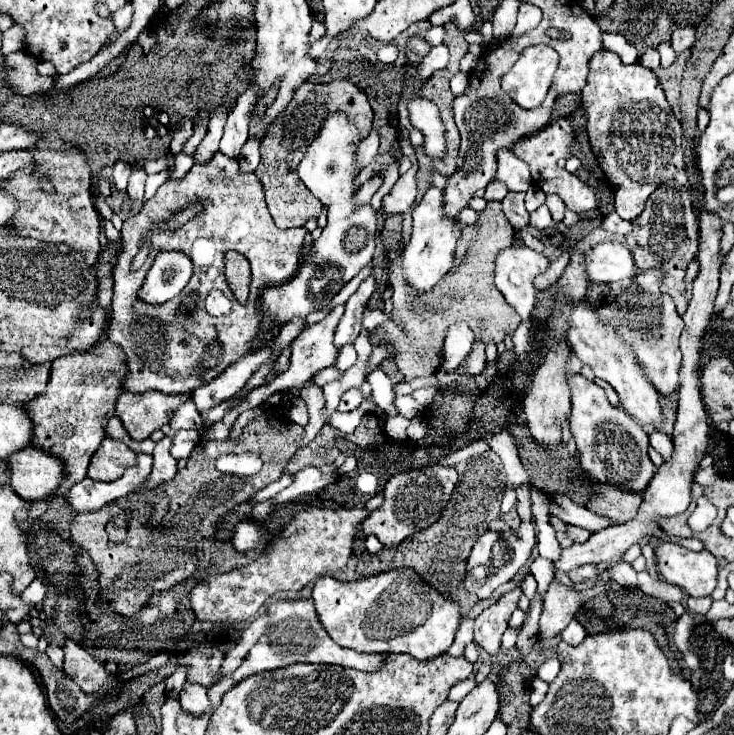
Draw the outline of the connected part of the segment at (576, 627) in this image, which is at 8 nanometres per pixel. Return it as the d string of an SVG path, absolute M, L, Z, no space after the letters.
M571 621L567 627L565 627L565 631L561 633L561 639L565 641L565 643L569 643L569 645L579 645L583 639L585 639L585 629L583 629L583 625L579 623L579 621Z

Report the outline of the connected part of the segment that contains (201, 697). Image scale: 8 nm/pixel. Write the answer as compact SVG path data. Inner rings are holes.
M185 683L185 689L181 691L181 699L179 699L181 707L185 713L193 715L193 717L201 717L209 711L211 701L207 697L207 689L193 685L193 683Z

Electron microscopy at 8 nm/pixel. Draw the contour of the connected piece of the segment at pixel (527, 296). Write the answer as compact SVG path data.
M509 247L501 249L495 259L495 283L503 293L507 303L519 311L523 321L529 321L535 303L533 279L545 273L549 259L529 247Z

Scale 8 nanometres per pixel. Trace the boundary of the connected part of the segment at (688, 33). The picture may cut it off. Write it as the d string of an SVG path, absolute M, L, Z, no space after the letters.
M691 27L677 29L673 33L673 37L671 37L671 45L673 45L673 49L675 49L677 55L681 55L687 49L691 49L693 43L695 43L695 29L691 29Z

